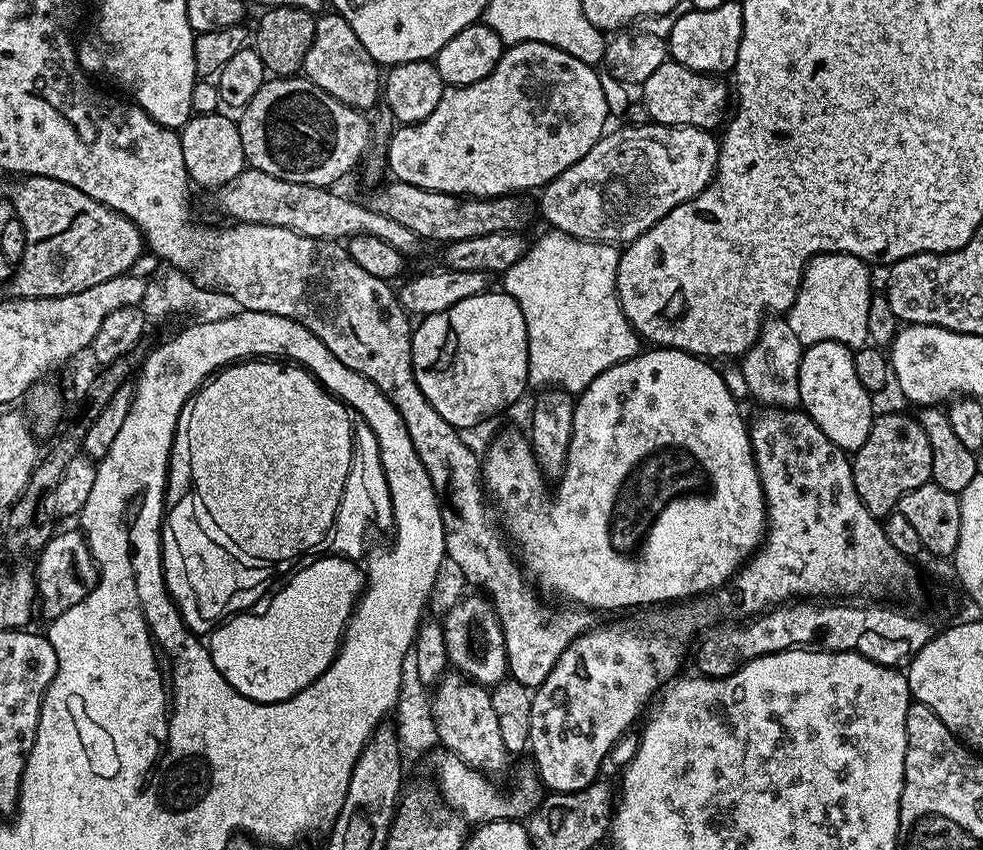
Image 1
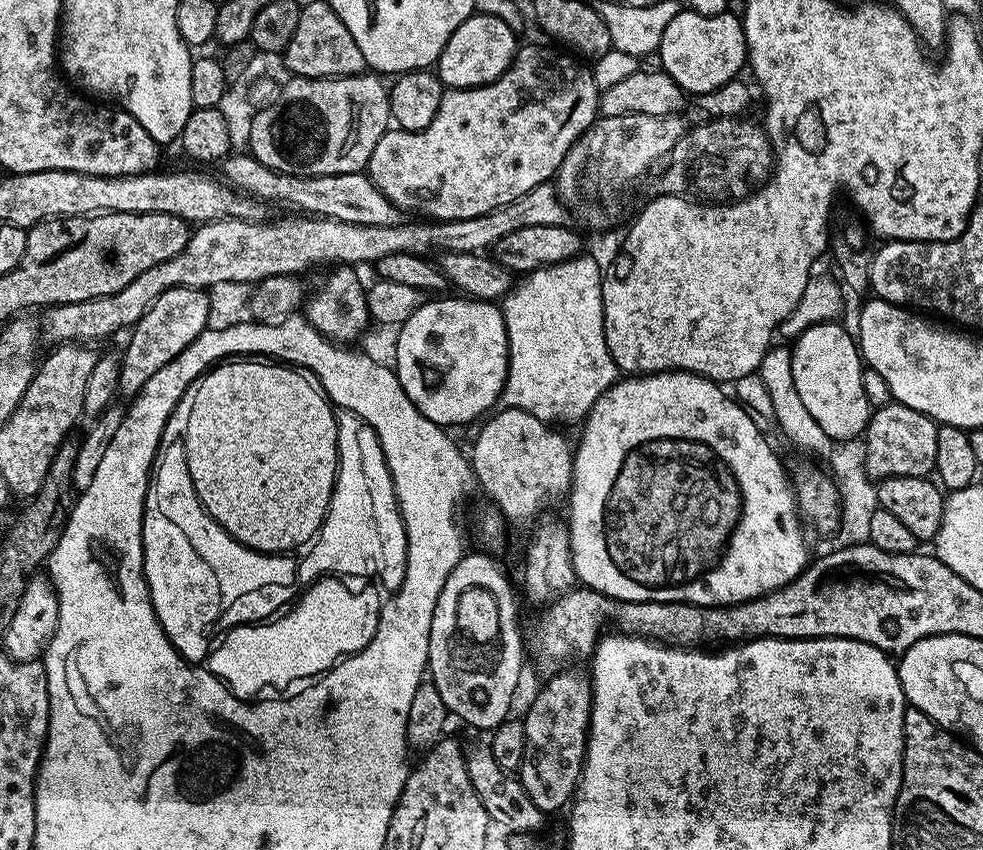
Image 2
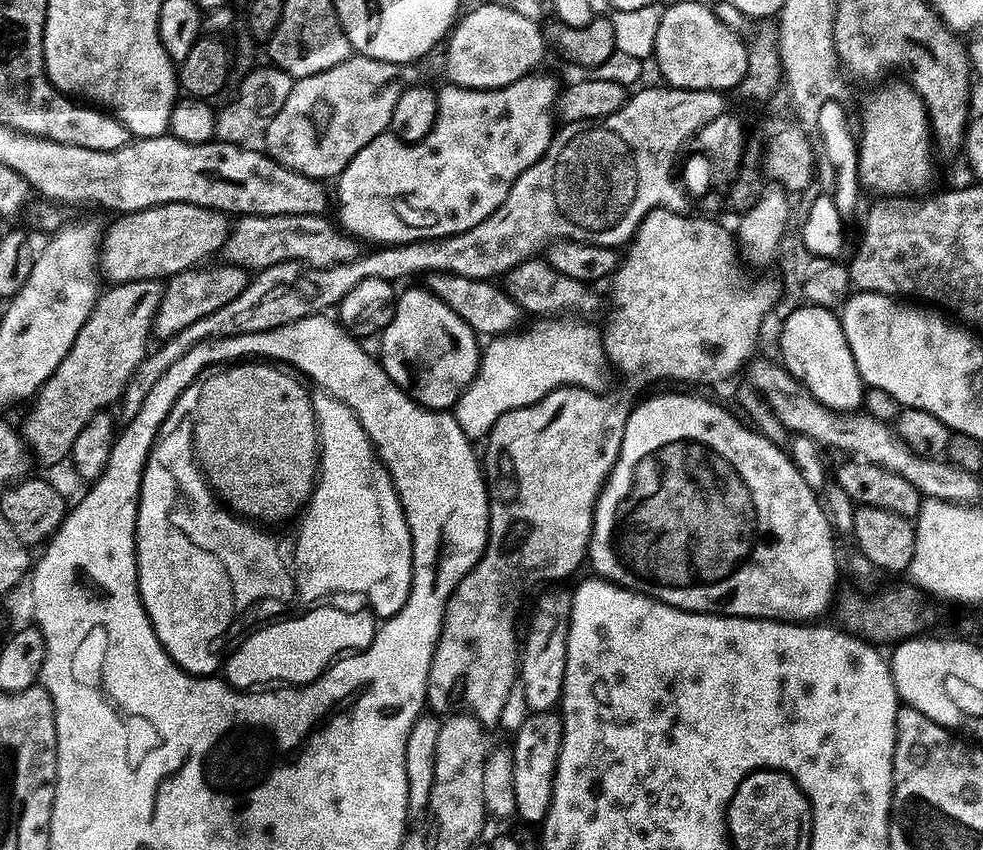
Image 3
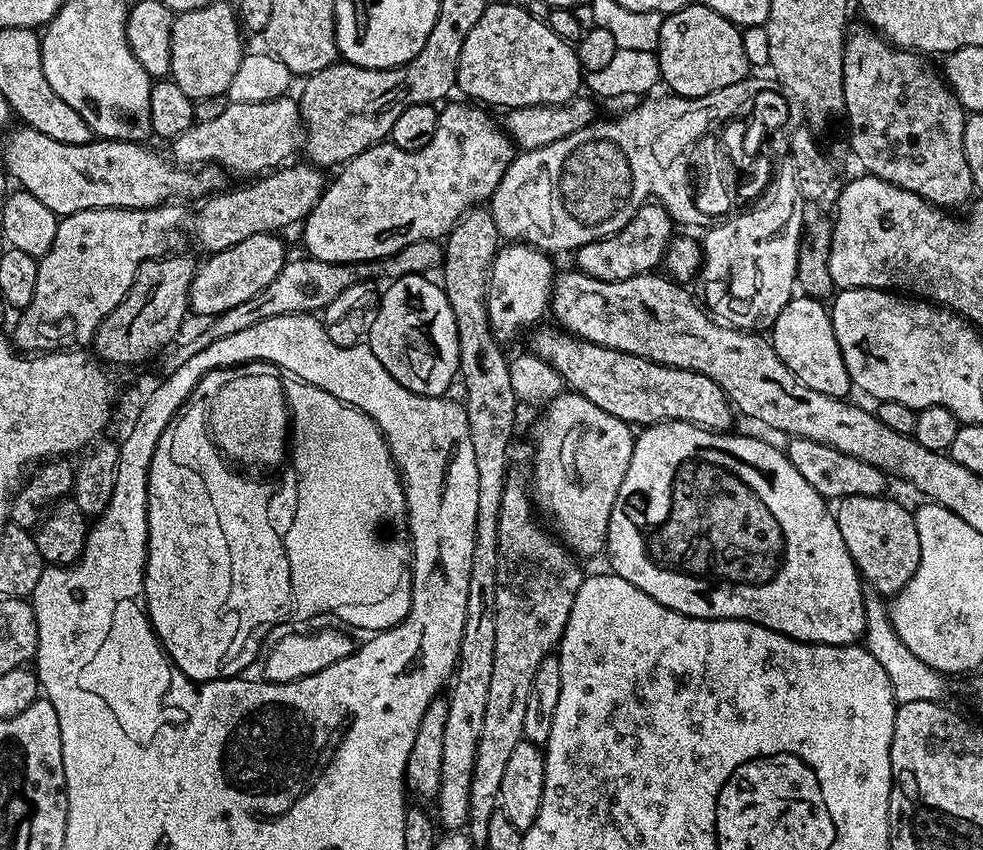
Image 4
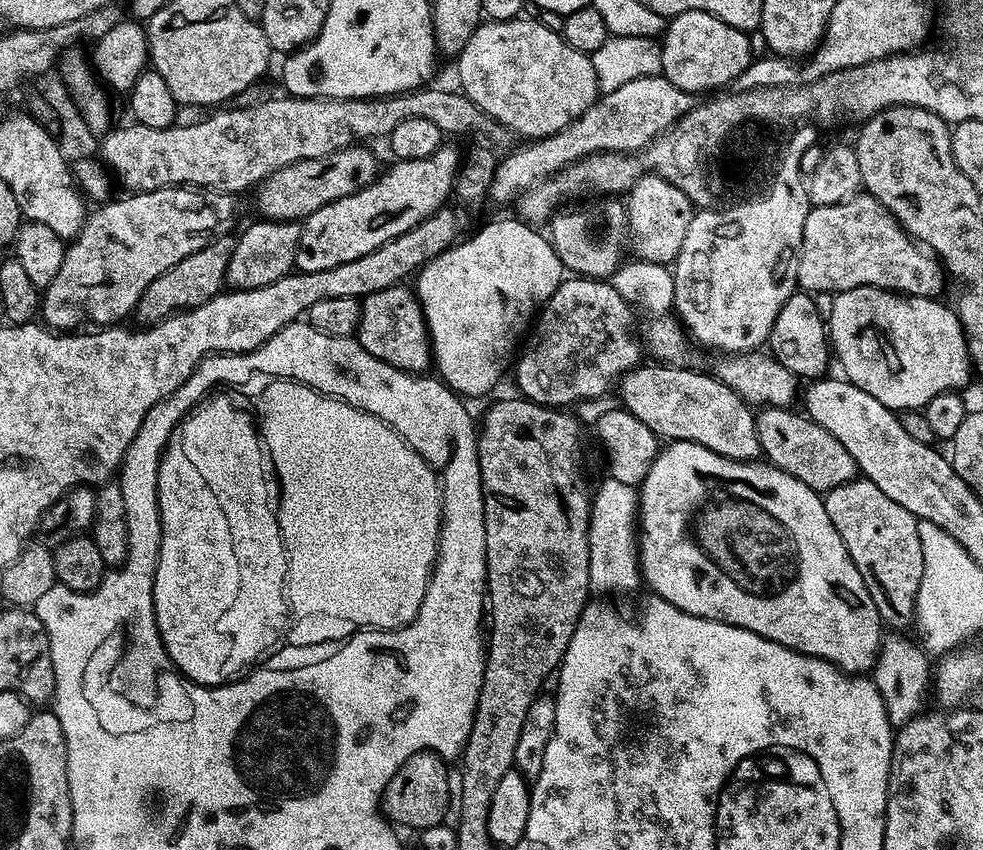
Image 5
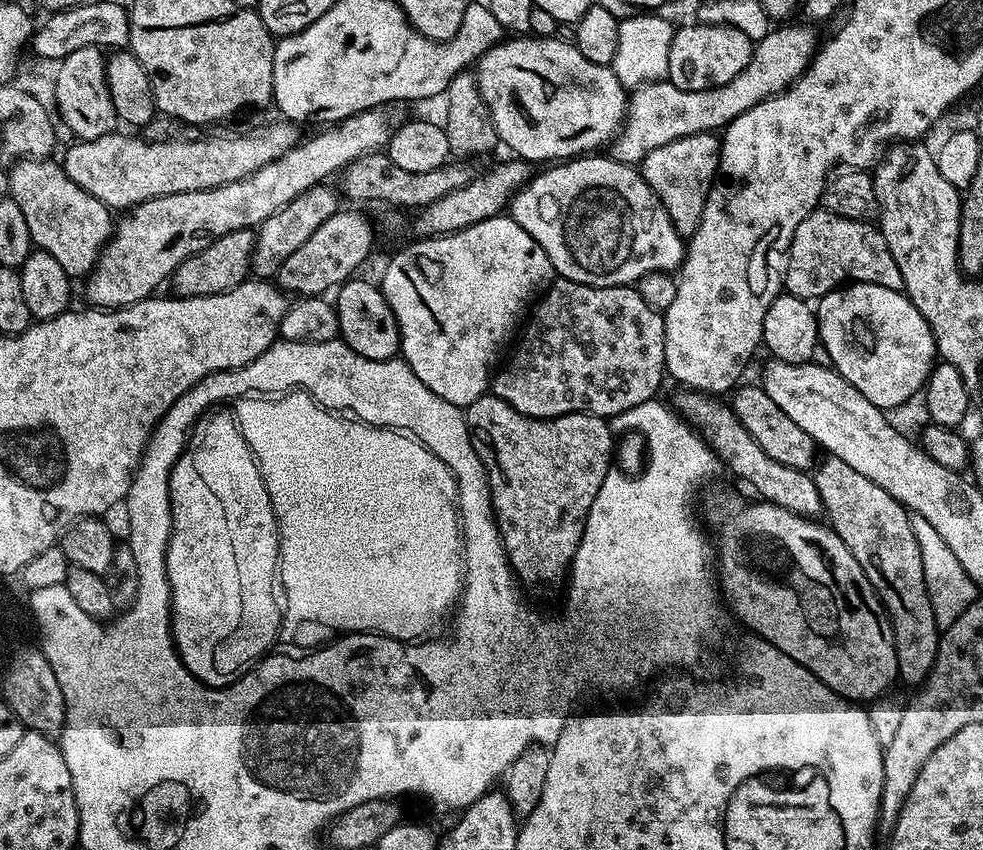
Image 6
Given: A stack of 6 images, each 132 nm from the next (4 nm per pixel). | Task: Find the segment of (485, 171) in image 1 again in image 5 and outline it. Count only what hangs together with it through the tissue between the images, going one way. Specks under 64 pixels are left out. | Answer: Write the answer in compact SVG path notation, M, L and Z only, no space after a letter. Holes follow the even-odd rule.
M442 146L434 154L430 154L430 158L396 160L385 172L383 169L370 186L360 188L354 194L346 194L346 198L338 198L338 202L322 206L322 210L314 210L314 214L310 214L308 219L303 221L300 229L295 267L302 272L331 270L334 266L342 266L342 262L354 262L354 258L370 254L370 250L378 250L378 246L390 242L390 238L398 238L398 234L406 234L406 230L414 230L418 222L430 218L430 214L449 203L461 159L461 149Z

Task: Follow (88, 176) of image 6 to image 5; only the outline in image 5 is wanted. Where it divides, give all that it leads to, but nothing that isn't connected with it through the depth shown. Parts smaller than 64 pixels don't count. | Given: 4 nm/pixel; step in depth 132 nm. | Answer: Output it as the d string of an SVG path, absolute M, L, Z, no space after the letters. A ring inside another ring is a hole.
M432 87L367 100L331 100L325 96L306 98L280 94L277 100L264 100L249 108L228 106L213 111L196 126L180 122L170 128L151 128L128 122L125 128L116 126L103 133L98 152L107 171L115 179L117 176L128 187L125 189L129 193L195 186L241 194L247 188L248 191L255 189L261 180L274 174L274 170L282 170L282 166L290 166L306 158L322 158L326 154L334 154L334 150L372 142L368 140L376 140L379 136L380 139L387 138L394 126L398 126L398 122L406 122L406 118L426 118L438 126L441 134L448 135L449 132L456 136L459 132L477 132L480 135L477 137L497 149L509 147L508 129L474 106L474 102L470 102L463 92L443 92Z

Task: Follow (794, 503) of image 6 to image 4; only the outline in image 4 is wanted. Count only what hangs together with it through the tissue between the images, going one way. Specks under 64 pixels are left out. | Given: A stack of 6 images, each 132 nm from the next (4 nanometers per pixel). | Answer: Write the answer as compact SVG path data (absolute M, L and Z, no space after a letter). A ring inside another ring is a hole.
M544 327L531 329L530 352L560 374L571 391L590 398L590 402L602 406L606 414L614 414L614 418L622 418L633 426L681 420L709 428L712 432L727 432L733 427L734 409L727 394L713 380L706 378L706 374L655 364L641 356L586 342L559 327Z

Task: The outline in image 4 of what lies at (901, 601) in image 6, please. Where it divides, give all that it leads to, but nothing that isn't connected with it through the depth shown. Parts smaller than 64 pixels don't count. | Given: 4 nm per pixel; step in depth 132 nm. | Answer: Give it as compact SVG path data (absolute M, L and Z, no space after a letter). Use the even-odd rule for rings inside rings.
M847 496L835 505L834 515L838 530L842 530L842 542L850 550L850 558L856 563L862 580L874 586L885 598L891 598L914 578L918 570L920 547L916 518L896 500L882 496Z

